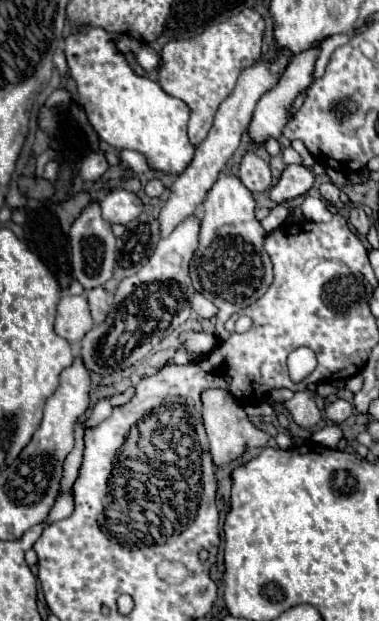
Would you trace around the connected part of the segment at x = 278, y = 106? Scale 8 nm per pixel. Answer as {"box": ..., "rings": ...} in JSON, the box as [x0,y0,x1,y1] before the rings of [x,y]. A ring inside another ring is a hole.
{"box":[250,47,318,143],"rings":[[[318,47],[314,49],[308,49],[300,55],[296,55],[290,65],[284,69],[278,85],[274,89],[270,89],[268,93],[264,93],[254,109],[254,115],[252,115],[252,121],[250,121],[250,139],[254,143],[264,143],[268,137],[280,137],[282,135],[282,129],[284,125],[290,121],[290,115],[288,115],[288,107],[292,103],[292,99],[310,85],[310,79],[312,79],[312,69],[314,69],[314,61],[316,61],[316,55],[318,55]]]}

